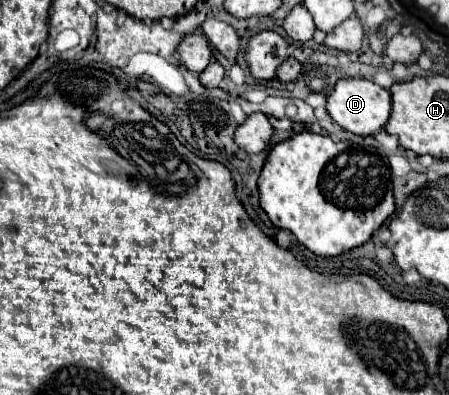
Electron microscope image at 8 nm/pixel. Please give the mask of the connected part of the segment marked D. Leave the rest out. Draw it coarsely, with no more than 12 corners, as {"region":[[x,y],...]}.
{"region":[[338,80],[326,108],[358,136],[390,118],[390,92],[370,80]]}

